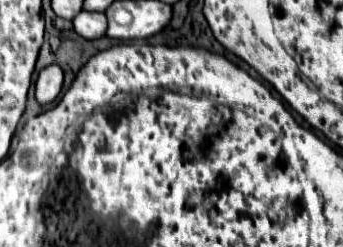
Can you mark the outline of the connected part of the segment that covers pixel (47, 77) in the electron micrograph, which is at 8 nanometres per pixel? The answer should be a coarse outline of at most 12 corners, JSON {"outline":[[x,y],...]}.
{"outline":[[59,65],[45,67],[35,83],[41,105],[57,99],[63,87]]}

